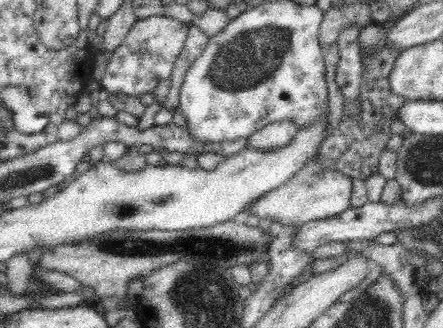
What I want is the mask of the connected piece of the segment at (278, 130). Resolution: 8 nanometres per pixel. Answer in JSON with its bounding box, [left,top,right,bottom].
[243,121,298,151]

